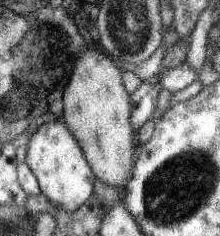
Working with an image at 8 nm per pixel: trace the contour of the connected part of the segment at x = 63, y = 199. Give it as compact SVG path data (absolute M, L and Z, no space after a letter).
M61 117L42 123L30 134L26 144L24 162L37 177L41 195L67 211L77 210L93 191L94 170L87 163L85 153L81 153L81 148Z

